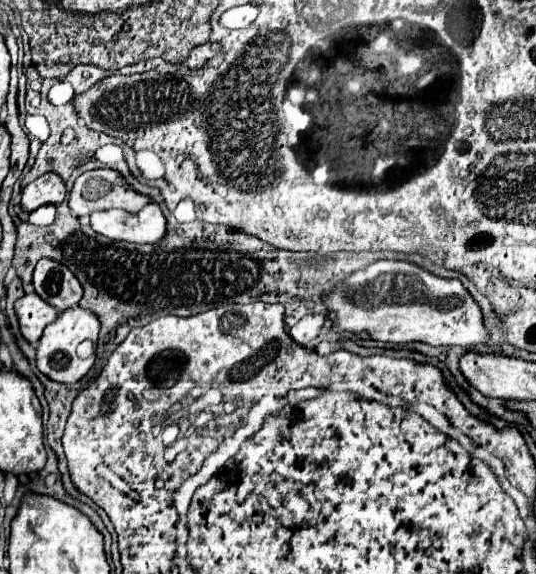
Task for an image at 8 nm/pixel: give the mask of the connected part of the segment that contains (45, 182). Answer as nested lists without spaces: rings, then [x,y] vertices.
[[[44,173],[22,189],[22,209],[34,211],[40,205],[60,205],[66,197],[66,183],[56,173]]]

